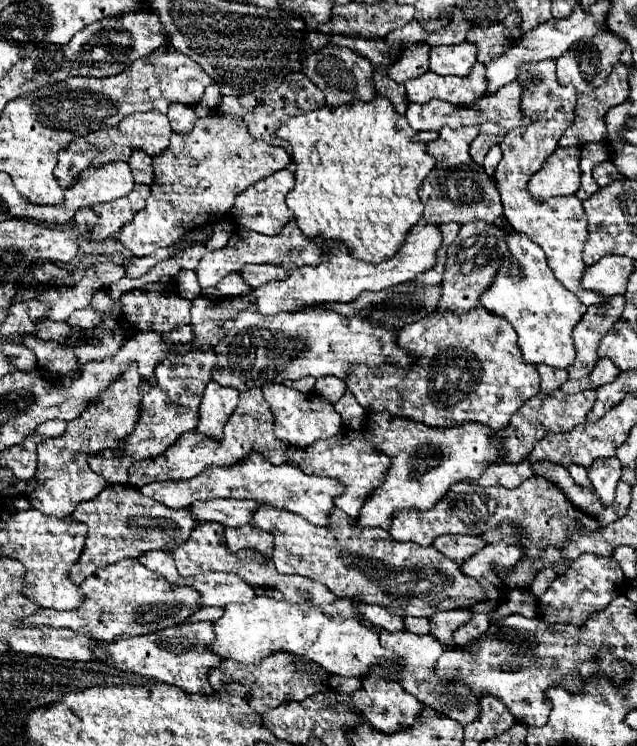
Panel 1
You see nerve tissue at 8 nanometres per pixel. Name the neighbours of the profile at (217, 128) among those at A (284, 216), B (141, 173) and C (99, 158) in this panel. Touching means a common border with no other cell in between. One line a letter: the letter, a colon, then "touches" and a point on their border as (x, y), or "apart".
A: touches (253, 184)
B: touches (152, 170)
C: touches (167, 145)

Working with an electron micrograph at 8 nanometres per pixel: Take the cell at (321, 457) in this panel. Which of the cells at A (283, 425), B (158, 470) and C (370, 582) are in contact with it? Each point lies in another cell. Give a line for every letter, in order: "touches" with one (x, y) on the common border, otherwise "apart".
A: touches (316, 440)
B: touches (284, 453)
C: touches (345, 514)

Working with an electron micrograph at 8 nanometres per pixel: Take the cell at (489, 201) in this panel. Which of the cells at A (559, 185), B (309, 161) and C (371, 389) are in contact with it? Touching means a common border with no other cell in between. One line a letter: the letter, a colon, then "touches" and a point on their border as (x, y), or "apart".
A: apart
B: touches (424, 178)
C: touches (478, 220)

